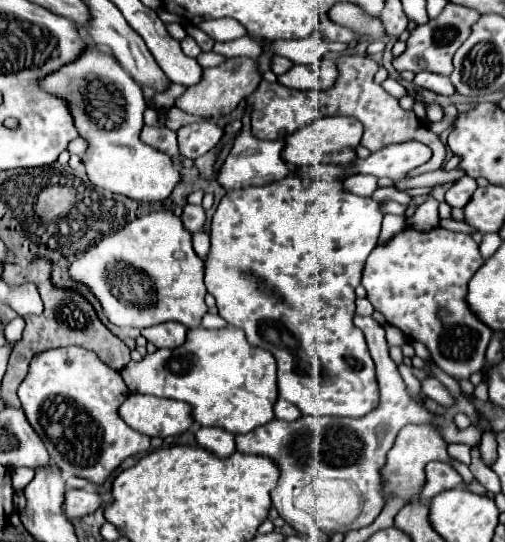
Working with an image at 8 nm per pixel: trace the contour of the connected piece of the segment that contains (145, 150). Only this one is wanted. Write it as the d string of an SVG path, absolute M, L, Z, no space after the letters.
M89 43L85 53L81 53L77 61L63 65L61 69L57 69L57 73L49 73L49 77L41 77L41 89L45 89L45 93L53 93L53 97L61 97L69 105L79 137L87 141L87 151L81 155L81 161L93 185L97 185L98 189L111 191L111 193L127 195L135 201L161 201L169 197L169 193L179 181L179 169L173 165L171 157L167 157L165 153L141 141L139 133L143 129L143 113L147 109L147 101L137 81L133 81L129 73L121 69L121 65L115 61L113 55Z

